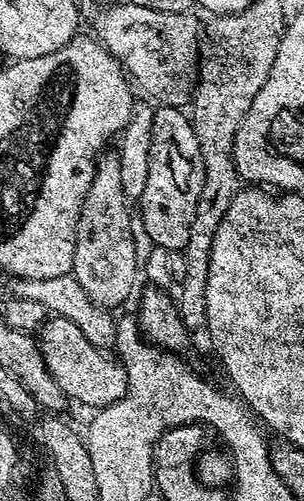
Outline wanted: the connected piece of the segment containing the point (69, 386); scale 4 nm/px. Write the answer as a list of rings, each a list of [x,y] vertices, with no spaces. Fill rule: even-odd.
[[[50,316],[39,330],[39,344],[49,374],[53,376],[55,383],[59,383],[70,402],[78,401],[81,405],[90,405],[90,410],[96,411],[106,409],[123,399],[127,392],[125,366],[106,350],[97,349],[91,344],[87,335],[83,335],[83,331],[79,331],[79,327],[71,323],[71,319]]]

